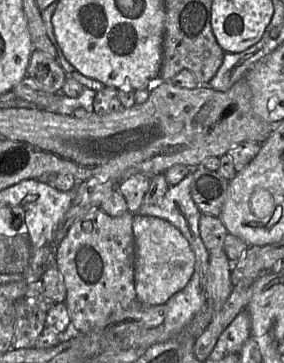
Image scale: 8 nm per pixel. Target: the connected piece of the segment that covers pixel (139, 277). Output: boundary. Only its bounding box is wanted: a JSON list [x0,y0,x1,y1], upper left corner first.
[133,213,195,305]

